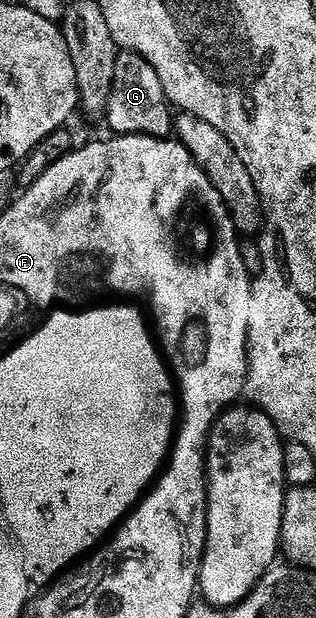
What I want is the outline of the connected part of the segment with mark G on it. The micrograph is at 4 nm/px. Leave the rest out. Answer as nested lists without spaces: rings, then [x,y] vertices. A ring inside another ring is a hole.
[[[122,51],[116,61],[116,77],[112,81],[112,97],[108,97],[108,105],[104,112],[104,120],[111,127],[115,136],[119,135],[147,135],[153,139],[171,138],[174,131],[175,116],[172,112],[172,104],[164,93],[164,85],[160,85],[160,73],[144,57],[140,57],[134,51]]]

